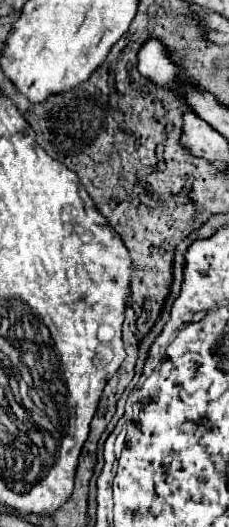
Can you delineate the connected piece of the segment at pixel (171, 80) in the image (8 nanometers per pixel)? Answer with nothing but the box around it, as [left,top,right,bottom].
[138,41,178,87]

